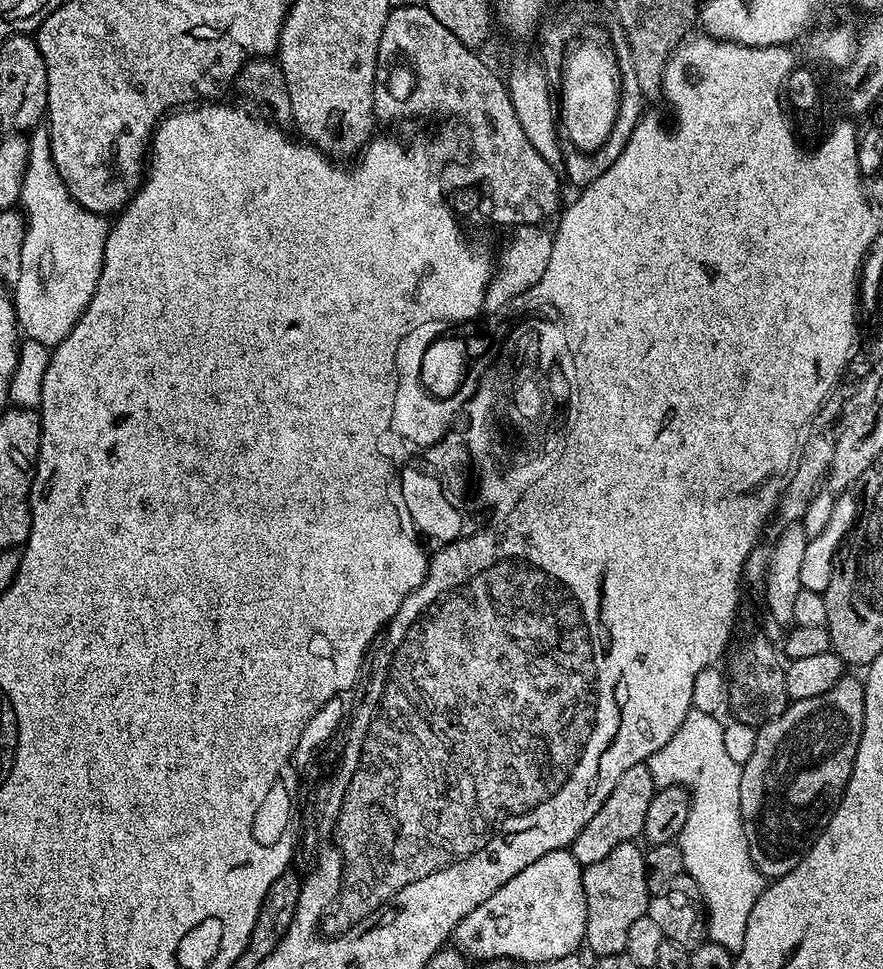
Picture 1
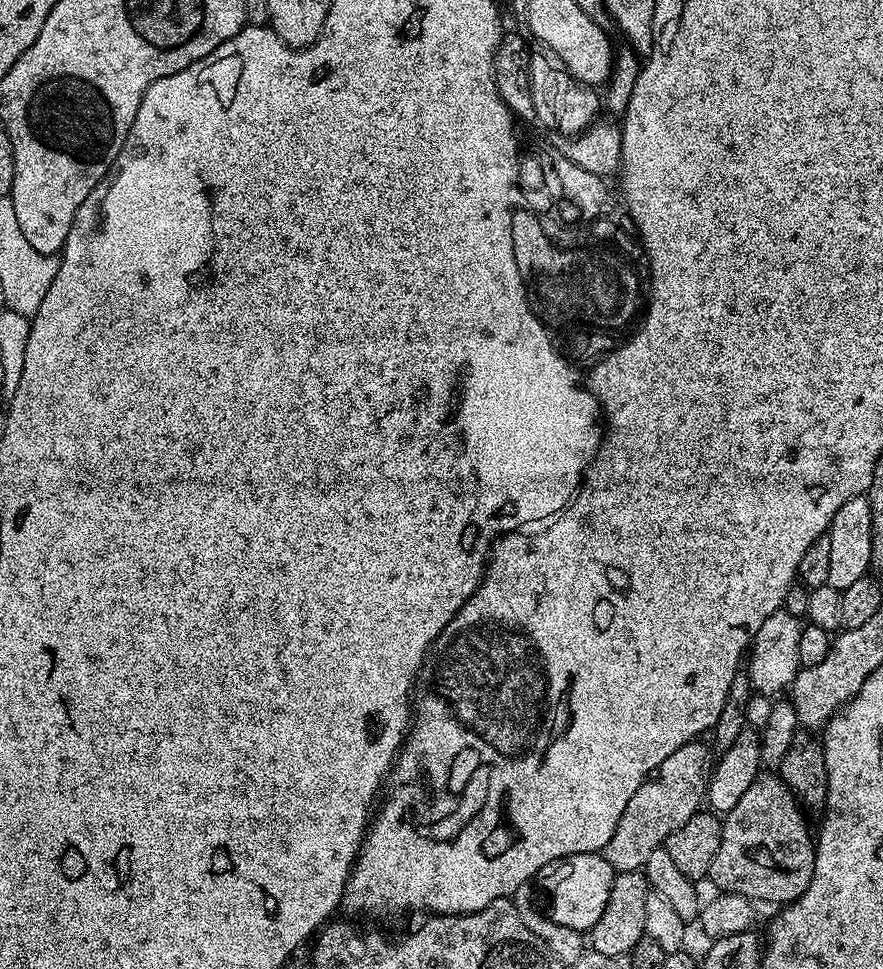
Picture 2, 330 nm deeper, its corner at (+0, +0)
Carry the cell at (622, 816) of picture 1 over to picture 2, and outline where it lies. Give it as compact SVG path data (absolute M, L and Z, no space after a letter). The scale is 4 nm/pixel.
M693 742L678 746L670 758L656 767L654 775L645 780L634 798L622 810L618 826L614 826L614 838L606 842L602 854L615 872L639 872L646 858L663 845L668 835L674 834L678 826L686 826L690 818L701 811L706 800L708 781L714 767L714 756L704 742Z

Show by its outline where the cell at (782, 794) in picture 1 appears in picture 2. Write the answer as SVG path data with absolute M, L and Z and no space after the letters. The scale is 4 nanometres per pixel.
M761 774L757 776L755 782L750 786L750 790L746 790L746 794L742 794L742 799L738 801L738 806L734 806L734 810L730 810L722 820L722 838L718 846L718 854L714 854L714 862L710 862L710 870L707 879L713 880L717 884L721 893L733 892L739 896L746 897L747 900L759 902L765 900L768 904L776 904L775 906L783 906L792 903L800 897L806 890L806 886L810 886L810 878L814 874L814 862L816 861L816 845L814 843L814 832L808 829L808 820L805 809L802 807L799 799L788 788L787 784L776 774Z

